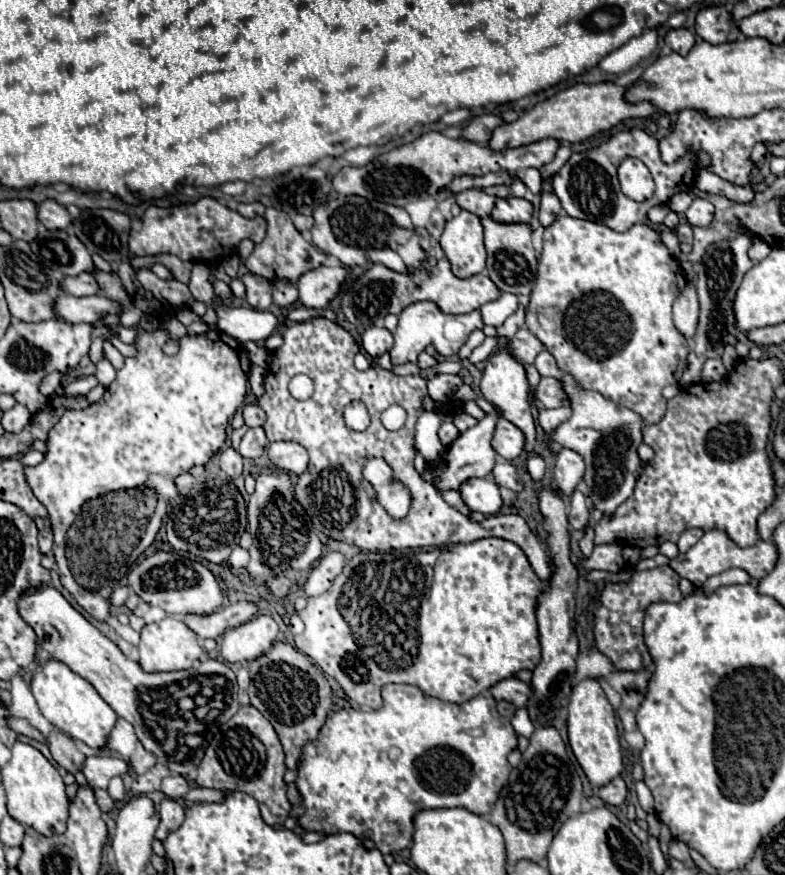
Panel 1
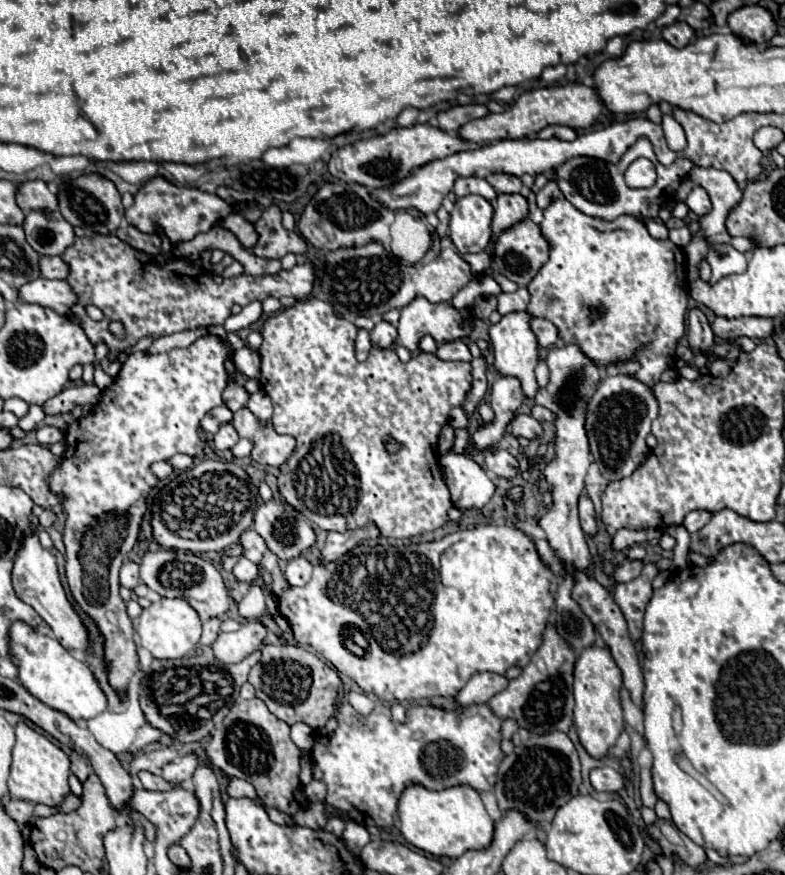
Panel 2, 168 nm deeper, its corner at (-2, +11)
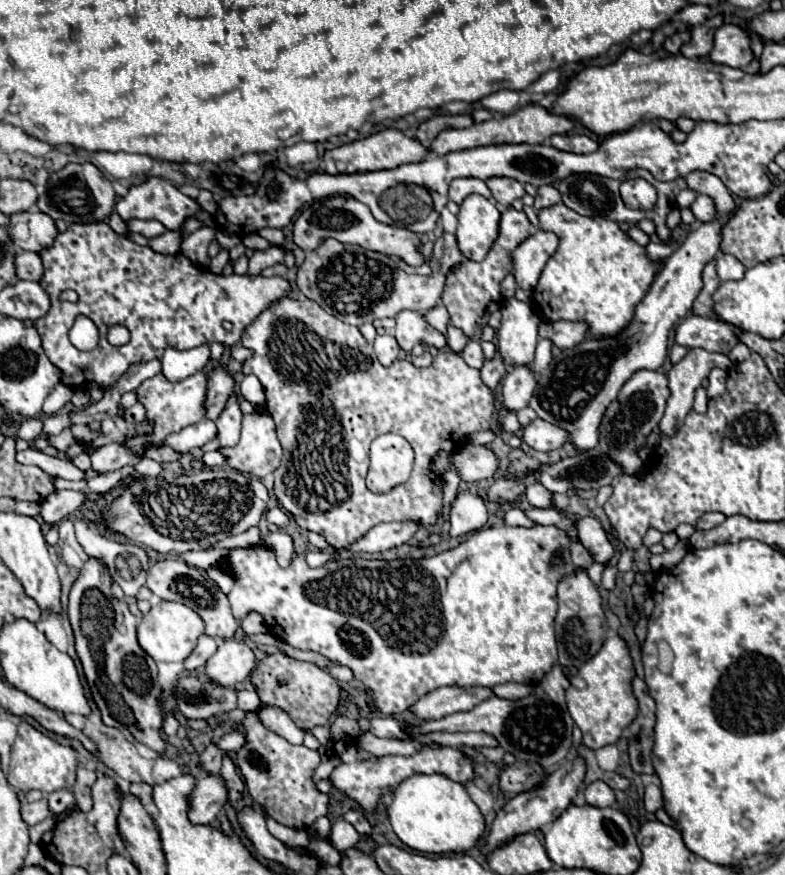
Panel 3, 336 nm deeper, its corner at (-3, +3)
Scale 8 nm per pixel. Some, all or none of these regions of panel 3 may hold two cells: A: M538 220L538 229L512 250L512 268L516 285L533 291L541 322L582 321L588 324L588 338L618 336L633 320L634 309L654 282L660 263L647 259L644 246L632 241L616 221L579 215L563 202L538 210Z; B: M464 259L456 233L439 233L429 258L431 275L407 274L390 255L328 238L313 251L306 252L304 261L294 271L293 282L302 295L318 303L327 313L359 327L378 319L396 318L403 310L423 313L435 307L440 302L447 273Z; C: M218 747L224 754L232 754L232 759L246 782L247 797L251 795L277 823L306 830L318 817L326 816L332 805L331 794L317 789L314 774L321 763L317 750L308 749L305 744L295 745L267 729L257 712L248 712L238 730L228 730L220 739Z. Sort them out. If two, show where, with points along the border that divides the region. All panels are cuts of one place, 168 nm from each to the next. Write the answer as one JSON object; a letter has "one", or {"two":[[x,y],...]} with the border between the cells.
{"A":{"two":[[538,229],[551,231],[558,238],[558,243],[553,254],[546,261],[533,290]]},"B":"one","C":{"two":[[239,728],[243,731],[246,741],[236,751],[231,753]]}}

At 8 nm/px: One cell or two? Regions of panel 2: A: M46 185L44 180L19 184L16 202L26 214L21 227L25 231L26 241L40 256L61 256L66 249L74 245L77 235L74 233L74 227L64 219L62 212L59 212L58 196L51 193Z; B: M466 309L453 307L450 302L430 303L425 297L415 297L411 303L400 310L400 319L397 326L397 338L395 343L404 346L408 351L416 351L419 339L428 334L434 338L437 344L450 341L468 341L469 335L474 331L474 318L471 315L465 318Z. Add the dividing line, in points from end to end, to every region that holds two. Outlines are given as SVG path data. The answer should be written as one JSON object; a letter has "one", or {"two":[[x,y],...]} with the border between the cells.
{"A":{"two":[[58,210],[30,210],[26,214]]},"B":"one"}

